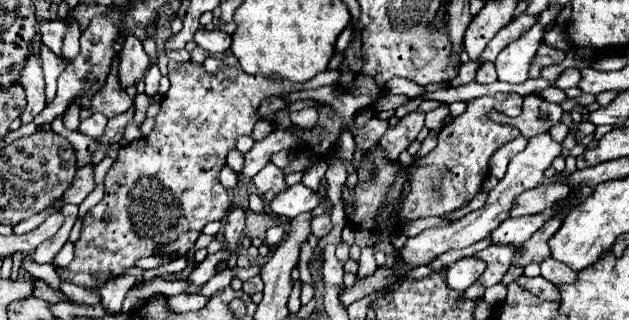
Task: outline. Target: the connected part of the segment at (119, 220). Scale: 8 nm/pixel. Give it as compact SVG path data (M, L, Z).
M169 62L171 88L161 100L161 112L149 136L139 138L119 150L117 160L105 176L105 198L93 206L83 218L81 238L75 242L75 258L69 266L57 268L61 280L77 284L87 290L95 290L105 282L119 278L125 270L137 266L139 258L155 254L157 248L177 240L181 232L201 232L207 222L223 220L225 212L233 204L233 190L219 182L219 172L227 164L227 154L235 150L239 136L249 136L253 124L259 120L257 108L267 96L283 96L295 90L337 86L341 78L339 70L325 70L309 84L293 84L287 80L269 80L265 76L249 76L237 68L221 68L217 74L207 74L203 66L193 62Z

